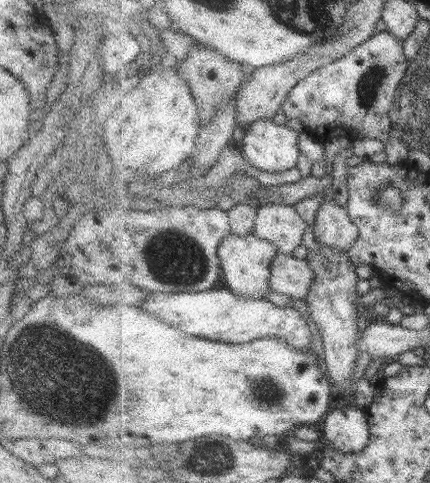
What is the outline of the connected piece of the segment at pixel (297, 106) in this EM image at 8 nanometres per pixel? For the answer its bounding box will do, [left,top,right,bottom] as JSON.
[282,31,409,143]

